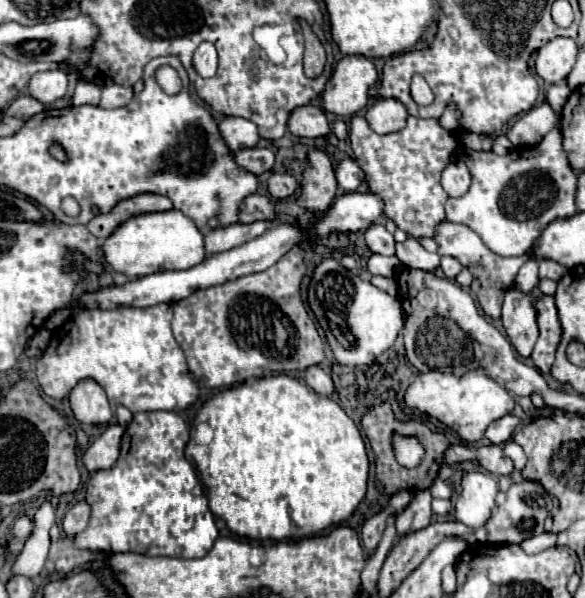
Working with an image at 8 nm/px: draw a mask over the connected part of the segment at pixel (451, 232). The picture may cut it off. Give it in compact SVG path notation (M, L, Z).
M442 220L442 222L436 226L436 230L434 230L434 240L436 240L436 244L438 244L438 254L440 254L440 256L442 256L442 254L448 254L448 256L458 258L458 260L474 274L474 286L472 286L472 290L474 290L474 294L478 296L482 310L484 310L488 316L498 318L498 316L500 316L502 298L504 298L506 290L512 288L516 272L520 270L520 266L522 266L526 260L530 260L530 256L528 256L528 254L516 256L516 258L498 256L498 254L490 252L490 250L482 244L482 240L480 240L480 236L478 236L476 232L472 232L472 230L470 230L468 226L464 226L464 224L456 224L456 222L450 222L450 220Z

